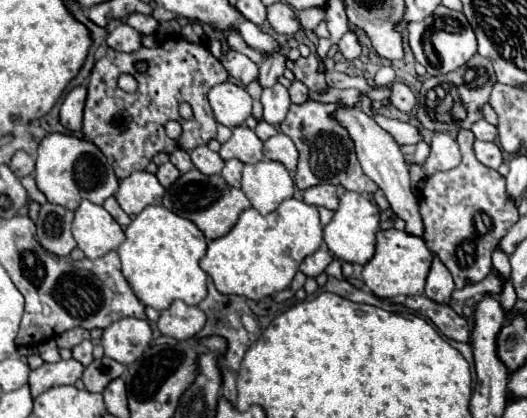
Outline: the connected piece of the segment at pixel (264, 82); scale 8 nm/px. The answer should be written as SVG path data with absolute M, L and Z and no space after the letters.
M282 47L280 53L270 55L270 57L264 57L264 61L260 63L258 83L260 83L264 89L276 85L276 83L278 83L278 77L284 75L284 71L286 71L286 67L284 67L286 55L288 55L288 47Z

